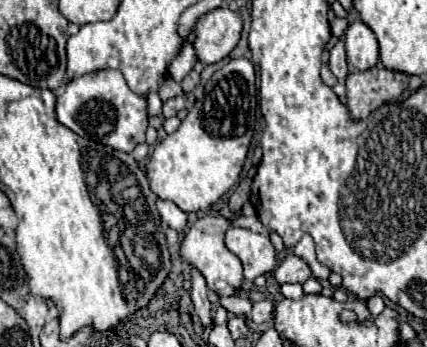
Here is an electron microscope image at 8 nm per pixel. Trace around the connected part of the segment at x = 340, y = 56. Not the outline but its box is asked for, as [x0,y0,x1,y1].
[330,40,348,82]

